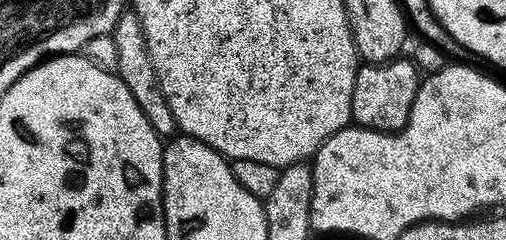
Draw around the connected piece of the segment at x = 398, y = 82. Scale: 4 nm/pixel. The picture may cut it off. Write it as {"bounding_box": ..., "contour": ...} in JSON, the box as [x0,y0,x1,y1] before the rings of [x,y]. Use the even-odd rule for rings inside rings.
{"bounding_box":[351,55,421,133],"contour":[[[400,55],[395,60],[379,64],[360,64],[355,71],[353,83],[353,99],[351,100],[351,120],[364,129],[376,129],[382,133],[397,133],[407,125],[409,115],[413,111],[413,103],[419,94],[421,72],[411,61],[406,61],[406,56]]]}

